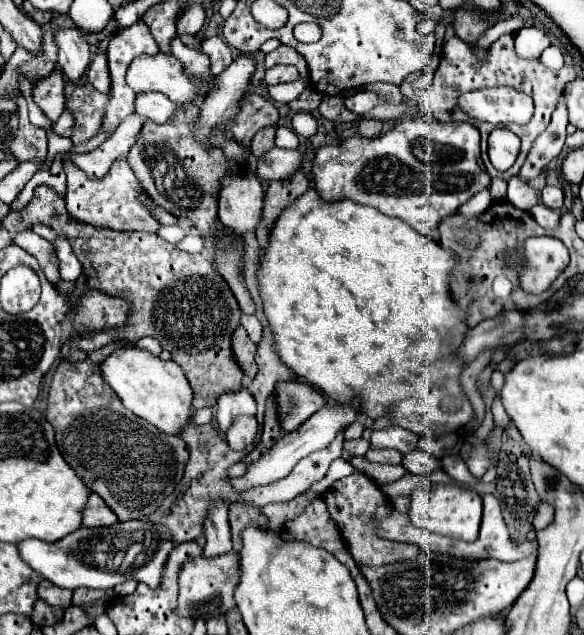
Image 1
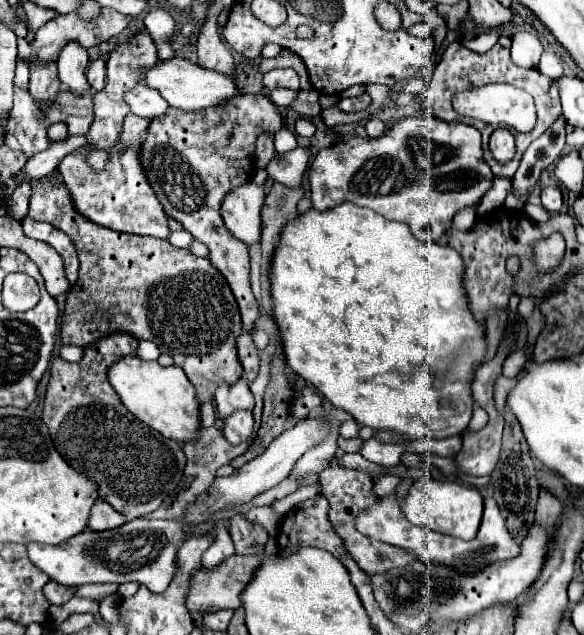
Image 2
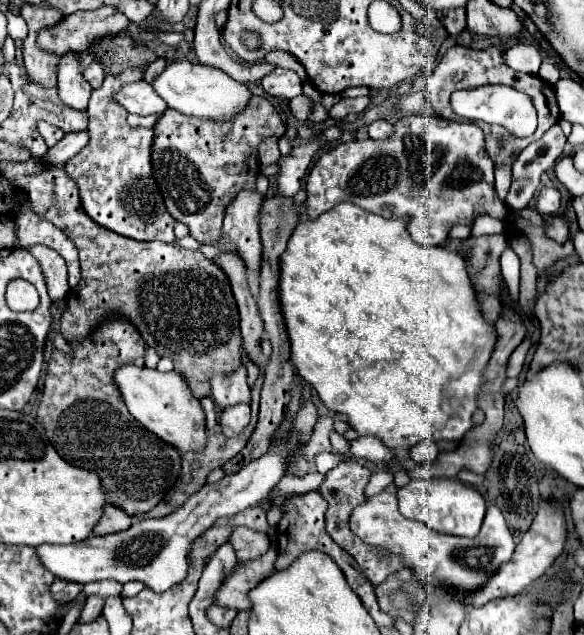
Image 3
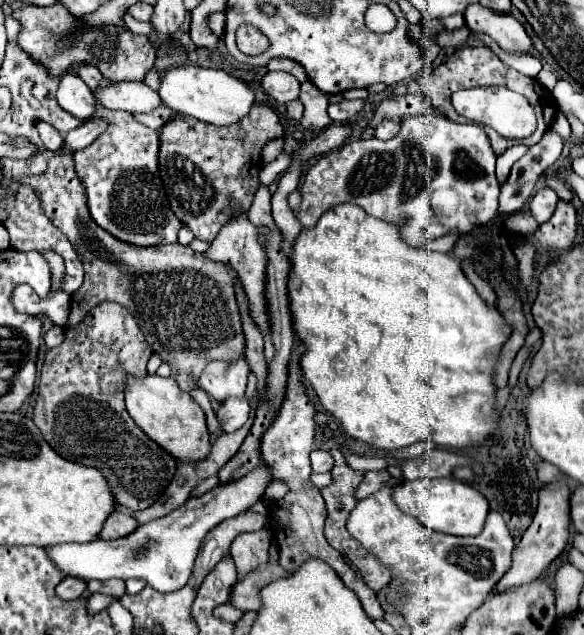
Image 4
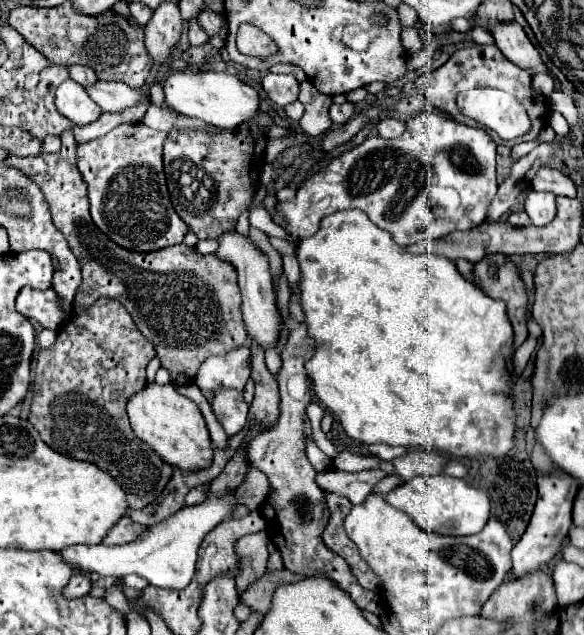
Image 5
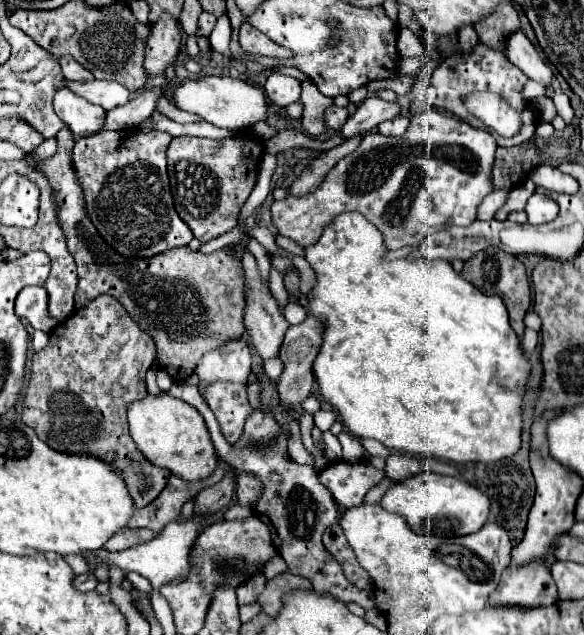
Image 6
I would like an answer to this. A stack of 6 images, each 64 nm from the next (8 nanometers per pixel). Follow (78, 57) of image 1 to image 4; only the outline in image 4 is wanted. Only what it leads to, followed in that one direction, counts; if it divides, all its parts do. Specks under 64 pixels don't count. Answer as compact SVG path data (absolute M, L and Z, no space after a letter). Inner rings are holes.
M72 72L66 74L64 80L60 82L56 100L62 110L72 114L80 122L90 120L96 112L96 102L94 102L92 90L80 78L76 78Z

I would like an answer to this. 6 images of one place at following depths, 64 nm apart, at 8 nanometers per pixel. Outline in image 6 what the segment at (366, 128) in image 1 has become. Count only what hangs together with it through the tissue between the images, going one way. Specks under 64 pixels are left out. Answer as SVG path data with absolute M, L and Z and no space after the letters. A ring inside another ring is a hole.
M396 116L392 120L380 122L378 132L384 136L402 136L404 130L408 128L408 124L410 124L410 116Z

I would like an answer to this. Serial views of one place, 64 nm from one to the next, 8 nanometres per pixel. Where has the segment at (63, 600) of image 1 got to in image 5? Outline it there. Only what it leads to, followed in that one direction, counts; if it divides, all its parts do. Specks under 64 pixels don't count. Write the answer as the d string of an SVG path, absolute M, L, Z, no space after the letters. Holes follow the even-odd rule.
M74 572L68 586L64 588L64 596L66 598L80 598L84 594L88 594L92 588L92 580L88 574L80 574L80 572Z

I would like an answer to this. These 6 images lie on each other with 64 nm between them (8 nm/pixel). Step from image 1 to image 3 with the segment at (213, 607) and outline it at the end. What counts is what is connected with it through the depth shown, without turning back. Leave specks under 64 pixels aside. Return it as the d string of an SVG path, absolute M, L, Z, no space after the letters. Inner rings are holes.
M270 548L260 560L252 560L252 564L236 564L232 576L228 576L218 590L216 604L236 608L236 610L250 610L252 602L248 598L248 592L254 590L264 576L272 576L276 562L276 552Z

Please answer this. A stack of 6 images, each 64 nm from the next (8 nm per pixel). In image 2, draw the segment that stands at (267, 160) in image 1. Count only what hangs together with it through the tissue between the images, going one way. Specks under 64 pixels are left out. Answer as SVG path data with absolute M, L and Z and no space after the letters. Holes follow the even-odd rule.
M298 146L286 154L276 156L268 164L266 172L270 178L284 184L286 188L298 188L302 184L302 176L308 166L308 160L310 160L310 150Z

